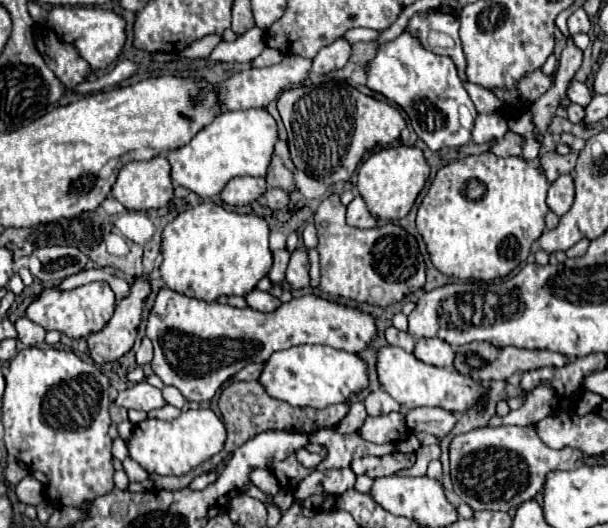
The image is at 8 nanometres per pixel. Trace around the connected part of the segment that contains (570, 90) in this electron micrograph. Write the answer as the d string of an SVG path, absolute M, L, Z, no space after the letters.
M571 80L567 86L567 98L579 106L587 106L591 102L591 90L585 84Z

